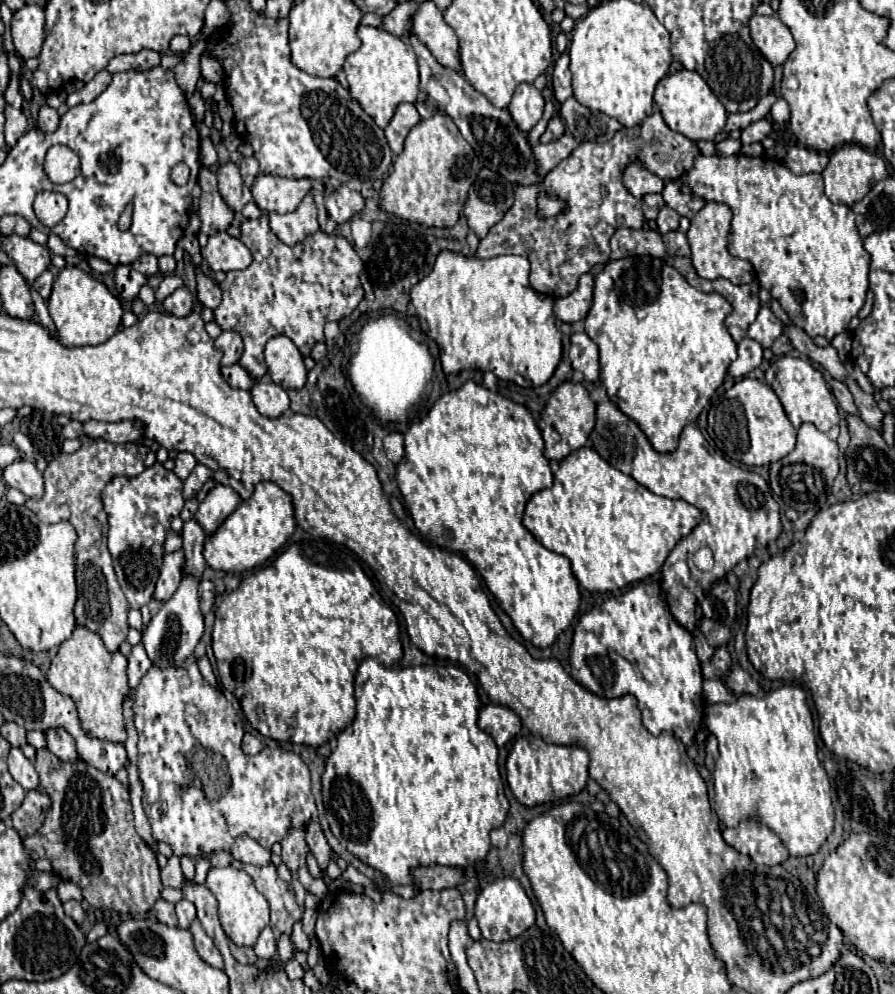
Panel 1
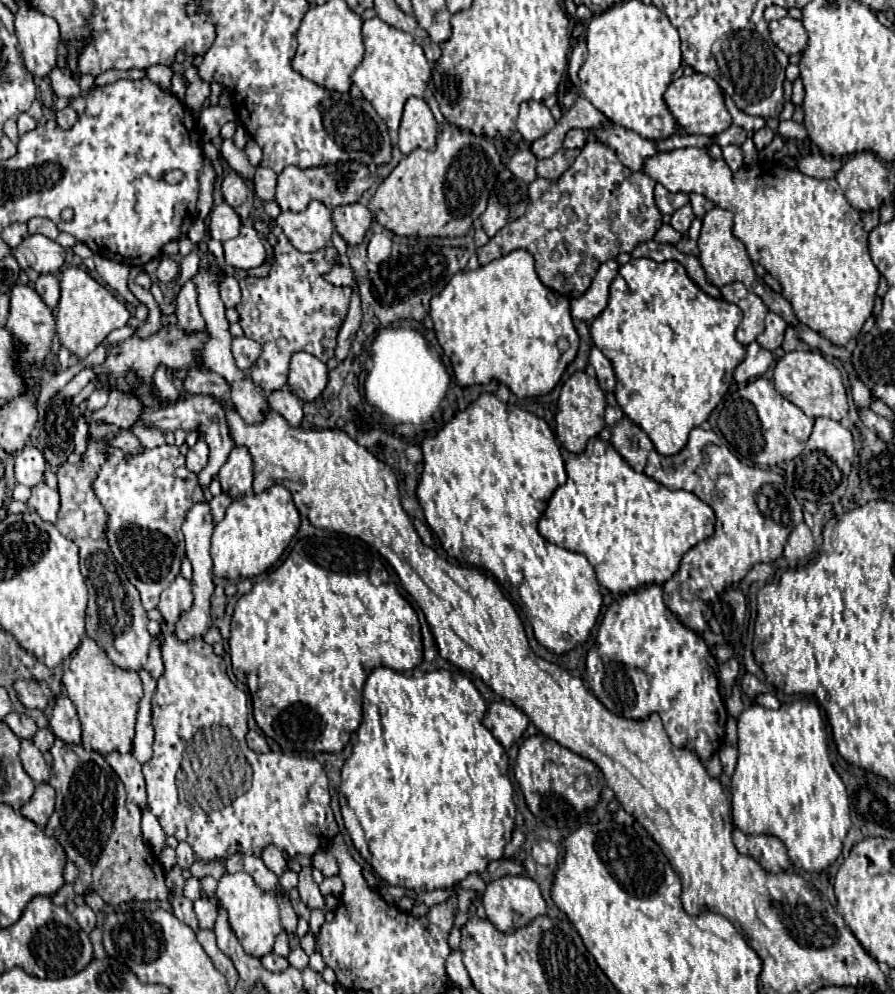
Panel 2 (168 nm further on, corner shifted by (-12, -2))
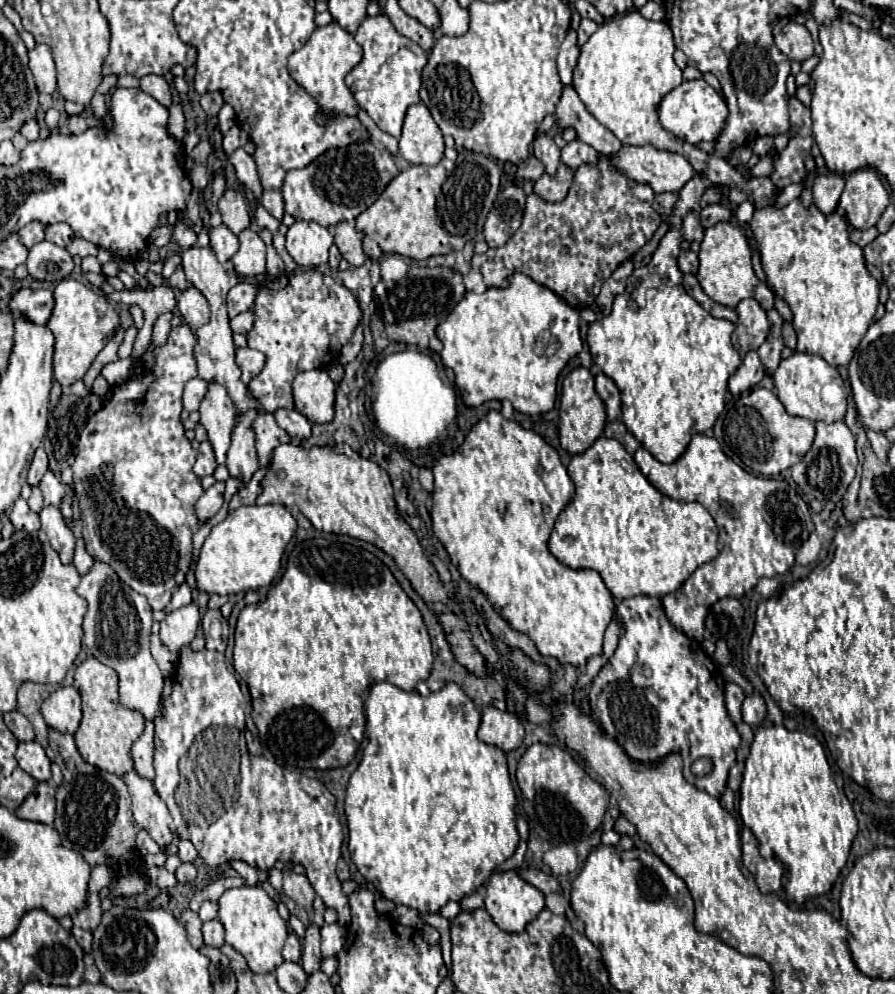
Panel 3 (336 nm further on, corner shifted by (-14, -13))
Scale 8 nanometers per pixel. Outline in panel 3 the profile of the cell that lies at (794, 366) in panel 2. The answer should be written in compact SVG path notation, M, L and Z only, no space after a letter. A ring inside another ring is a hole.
M794 352L790 358L782 360L778 370L774 372L774 386L778 400L784 404L790 416L808 418L814 422L822 420L826 424L840 422L846 416L846 392L842 376L820 356Z

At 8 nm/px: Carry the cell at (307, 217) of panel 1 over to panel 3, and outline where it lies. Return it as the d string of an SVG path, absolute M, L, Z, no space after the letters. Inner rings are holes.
M296 220L286 232L286 250L300 268L324 268L332 244L330 230L316 222Z

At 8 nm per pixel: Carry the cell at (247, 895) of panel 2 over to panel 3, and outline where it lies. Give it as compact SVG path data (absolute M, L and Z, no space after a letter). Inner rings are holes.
M242 886L242 888L226 890L220 896L218 906L220 906L218 920L226 928L226 944L230 944L246 958L252 972L256 974L274 972L274 968L284 962L282 946L288 936L286 922L280 918L274 900L260 886L254 888Z

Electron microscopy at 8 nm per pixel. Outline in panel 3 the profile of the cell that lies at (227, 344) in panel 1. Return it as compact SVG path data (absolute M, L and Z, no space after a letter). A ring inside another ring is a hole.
M238 348L236 350L236 364L242 370L242 382L244 384L248 384L254 376L260 374L264 362L266 362L266 356L258 350L252 350L252 348Z

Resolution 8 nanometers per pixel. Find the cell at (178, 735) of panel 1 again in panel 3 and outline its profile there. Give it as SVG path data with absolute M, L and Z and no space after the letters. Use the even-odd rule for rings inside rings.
M182 646L174 678L176 680L172 684L172 694L168 698L162 698L162 714L154 718L154 790L166 802L172 814L170 830L174 830L178 838L190 840L196 846L198 856L204 860L204 864L212 868L218 868L232 860L248 862L250 866L260 870L272 870L272 866L280 858L284 858L284 862L288 860L292 864L302 864L316 894L324 900L328 908L334 908L338 912L338 924L348 926L350 906L336 876L336 862L340 858L344 832L340 830L334 796L320 780L288 772L286 768L266 760L264 756L254 756L250 764L248 760L242 760L240 748L246 748L244 696L240 692L238 680L226 670L224 654L214 650L194 652L190 646Z

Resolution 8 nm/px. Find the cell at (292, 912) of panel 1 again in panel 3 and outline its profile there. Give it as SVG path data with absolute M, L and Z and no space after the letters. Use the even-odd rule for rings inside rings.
M230 862L230 866L240 874L240 878L246 882L246 886L262 886L262 882L268 880L268 872L266 870L258 870L258 868L252 868L250 864L246 862Z

